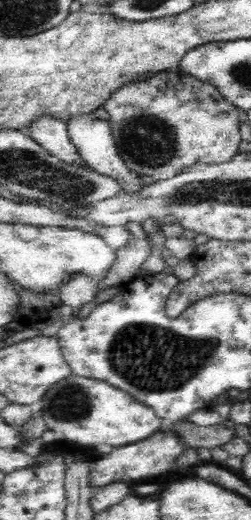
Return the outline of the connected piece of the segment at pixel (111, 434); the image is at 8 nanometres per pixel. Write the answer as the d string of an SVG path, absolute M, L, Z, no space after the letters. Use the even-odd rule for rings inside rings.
M70 375L56 381L42 395L37 405L48 430L62 432L65 444L71 448L82 446L126 446L160 430L164 421L141 402L130 398L110 384L95 378Z

